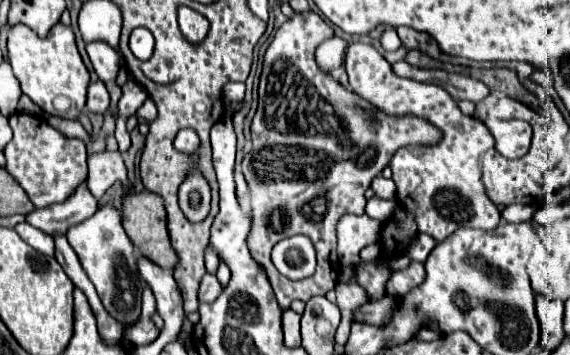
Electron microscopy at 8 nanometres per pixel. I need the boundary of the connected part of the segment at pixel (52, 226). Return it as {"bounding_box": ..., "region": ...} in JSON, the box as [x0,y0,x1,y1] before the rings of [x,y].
{"bounding_box":[25,182,97,234],"region":[[[83,182],[63,204],[53,204],[43,210],[33,210],[31,214],[25,216],[25,220],[47,234],[53,232],[65,234],[67,226],[87,220],[89,216],[95,214],[95,210],[97,210],[97,198],[91,196],[87,182]]]}

